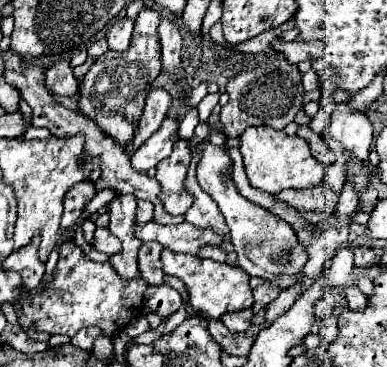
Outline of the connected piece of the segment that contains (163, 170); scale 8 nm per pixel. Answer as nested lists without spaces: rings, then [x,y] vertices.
[[[177,142],[171,156],[157,164],[157,182],[161,184],[161,200],[169,214],[185,214],[191,204],[193,196],[185,190],[183,180],[191,162],[191,150],[187,142]]]

